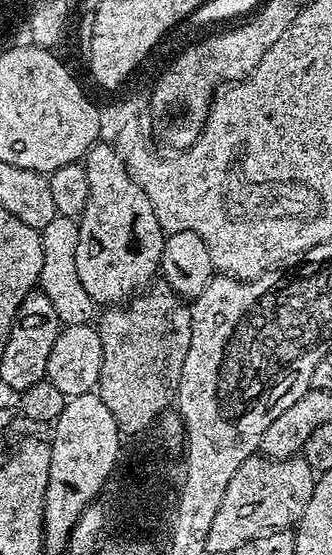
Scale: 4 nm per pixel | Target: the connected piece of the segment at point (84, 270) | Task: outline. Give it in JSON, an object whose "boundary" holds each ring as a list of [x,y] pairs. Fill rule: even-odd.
{"boundary":[[[113,143],[95,144],[84,157],[84,171],[88,178],[90,201],[78,220],[76,275],[80,277],[80,286],[88,290],[88,298],[92,298],[95,305],[118,306],[143,291],[159,275],[164,233],[156,218],[156,210],[152,210],[152,202],[148,202],[148,194],[144,194],[141,186],[134,183],[126,163],[122,161],[122,153]]]}

